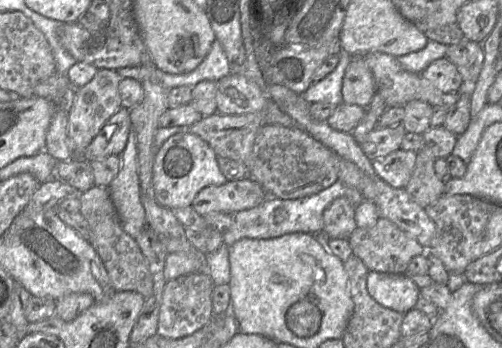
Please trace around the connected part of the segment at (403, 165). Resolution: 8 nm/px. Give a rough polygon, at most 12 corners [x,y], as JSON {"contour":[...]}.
{"contour":[[396,150],[372,161],[393,188],[405,188],[417,153]]}

